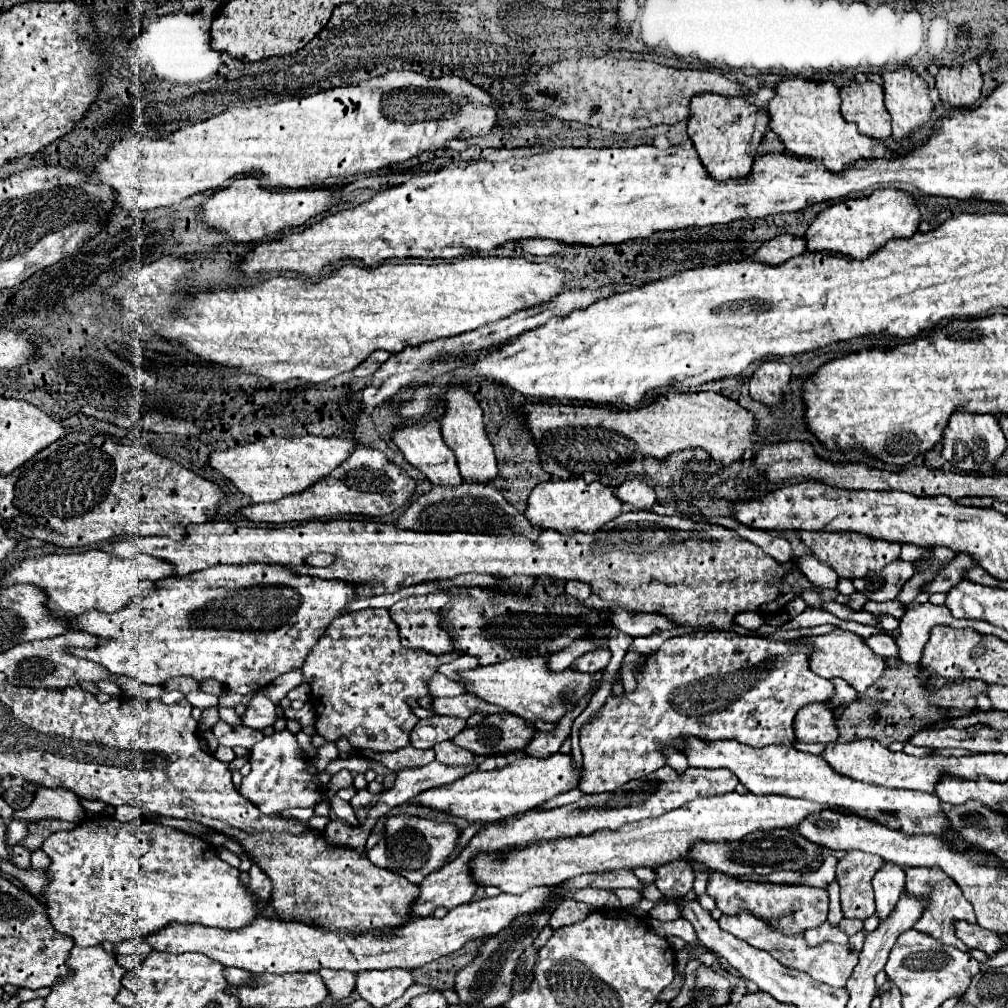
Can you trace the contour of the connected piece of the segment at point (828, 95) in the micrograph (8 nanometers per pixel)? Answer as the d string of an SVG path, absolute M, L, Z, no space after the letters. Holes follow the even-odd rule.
M787 79L777 87L777 97L769 103L769 117L771 117L769 127L781 137L781 141L793 155L811 157L823 163L831 173L841 173L843 169L847 169L858 160L871 159L871 155L880 157L883 154L886 159L900 157L899 153L885 148L883 141L877 142L876 139L857 133L857 125L847 123L839 107L841 107L839 89L833 83ZM843 143L845 143L845 153L843 153Z

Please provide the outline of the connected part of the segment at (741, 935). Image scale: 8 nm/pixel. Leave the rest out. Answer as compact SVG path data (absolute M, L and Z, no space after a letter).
M743 911L739 915L723 915L719 919L719 927L731 935L735 935L737 939L763 949L767 953L771 953L773 957L777 957L777 961L781 961L785 967L789 969L797 969L797 971L805 971L807 975L811 975L815 981L827 983L831 987L845 987L853 967L857 965L857 955L851 951L849 945L837 945L837 943L821 943L817 947L809 947L803 939L803 935L795 935L795 937L787 937L779 931L773 931L767 923L763 923L759 917Z

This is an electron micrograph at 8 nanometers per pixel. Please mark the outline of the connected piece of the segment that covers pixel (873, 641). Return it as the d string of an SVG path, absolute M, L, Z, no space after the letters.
M879 633L879 635L871 635L869 639L865 639L867 641L867 645L875 651L875 653L879 653L881 657L899 657L899 647L897 647L897 643L895 643L895 639L891 639L889 635L885 635L885 633Z

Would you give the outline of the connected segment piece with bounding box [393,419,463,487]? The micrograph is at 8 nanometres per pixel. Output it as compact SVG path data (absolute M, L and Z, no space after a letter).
M421 421L421 423L413 423L407 425L403 429L397 429L393 433L393 443L401 449L403 457L417 467L433 485L439 487L455 487L457 483L461 483L461 475L457 471L457 463L455 463L455 455L453 451L443 443L441 439L441 425L439 421Z

